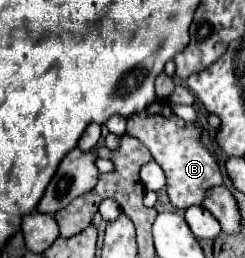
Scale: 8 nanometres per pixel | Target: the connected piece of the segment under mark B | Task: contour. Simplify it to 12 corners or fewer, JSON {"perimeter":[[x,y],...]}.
{"perimeter":[[154,101],[126,133],[164,169],[176,209],[224,185],[202,123]]}

